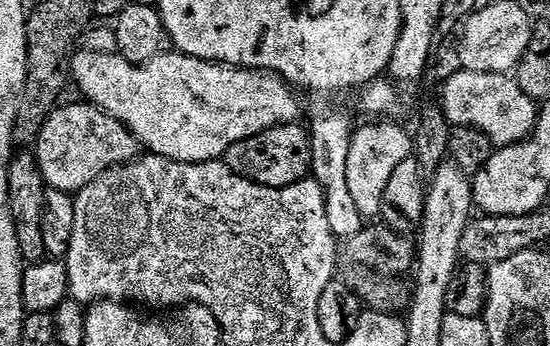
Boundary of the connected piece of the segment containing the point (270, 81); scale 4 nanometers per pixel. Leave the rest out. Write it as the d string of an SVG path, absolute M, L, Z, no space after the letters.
M79 49L71 60L71 75L74 86L76 83L83 90L82 98L124 123L150 154L182 163L222 160L237 141L300 118L300 92L282 75L226 63L211 63L208 59L195 59L182 53L164 53L148 63L134 63L118 53Z

